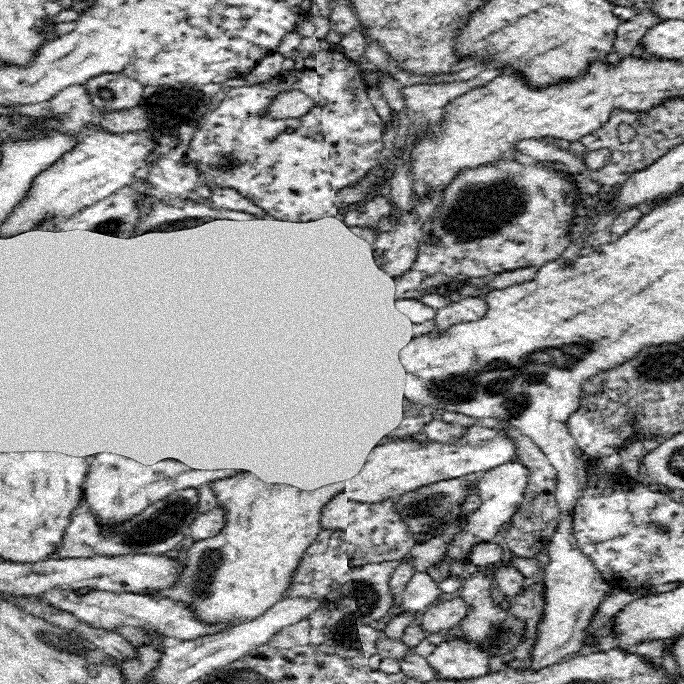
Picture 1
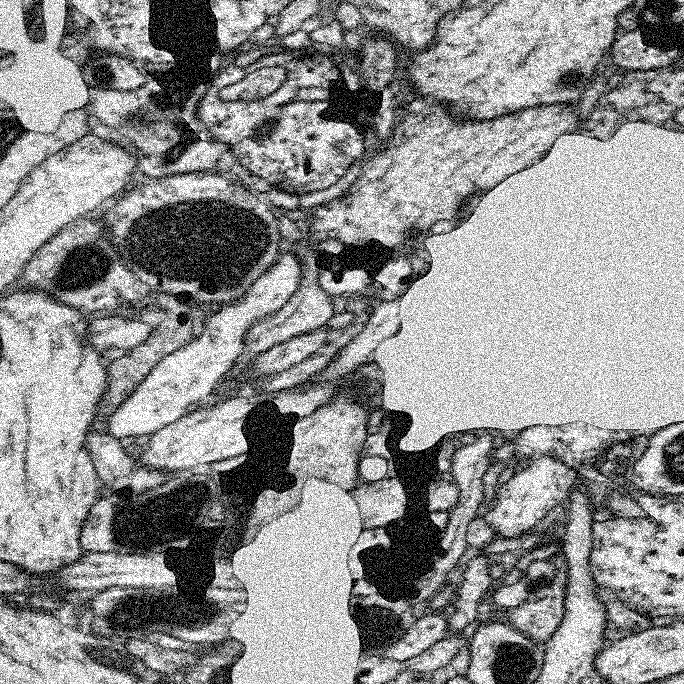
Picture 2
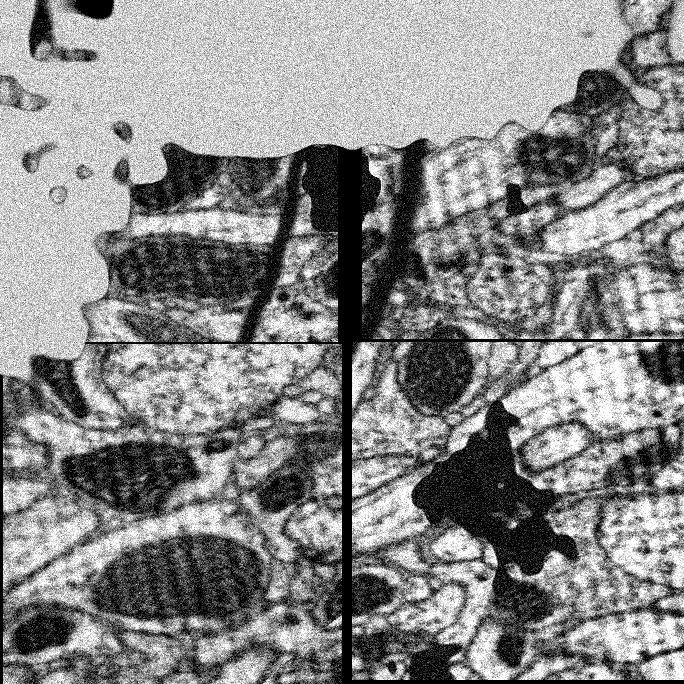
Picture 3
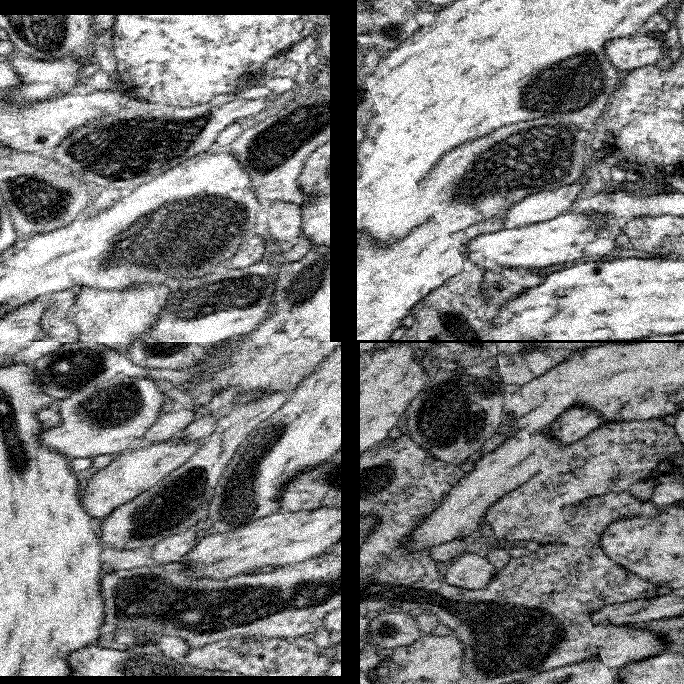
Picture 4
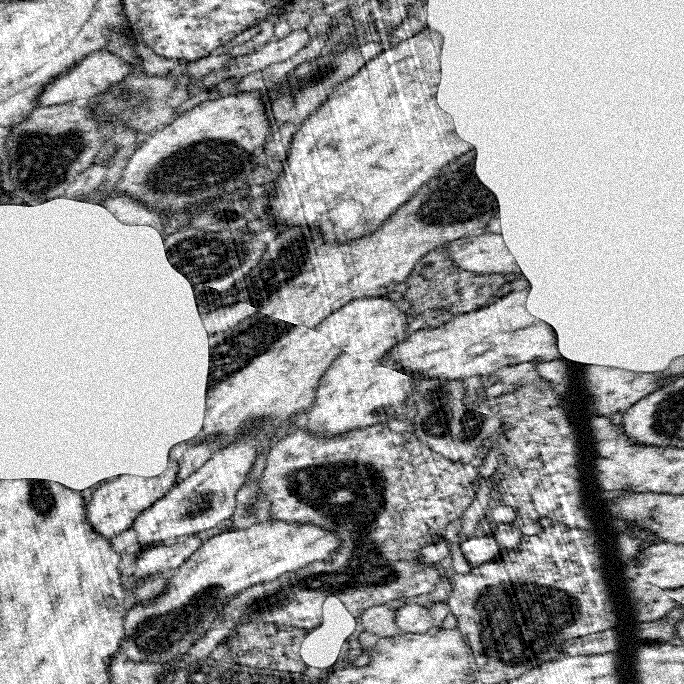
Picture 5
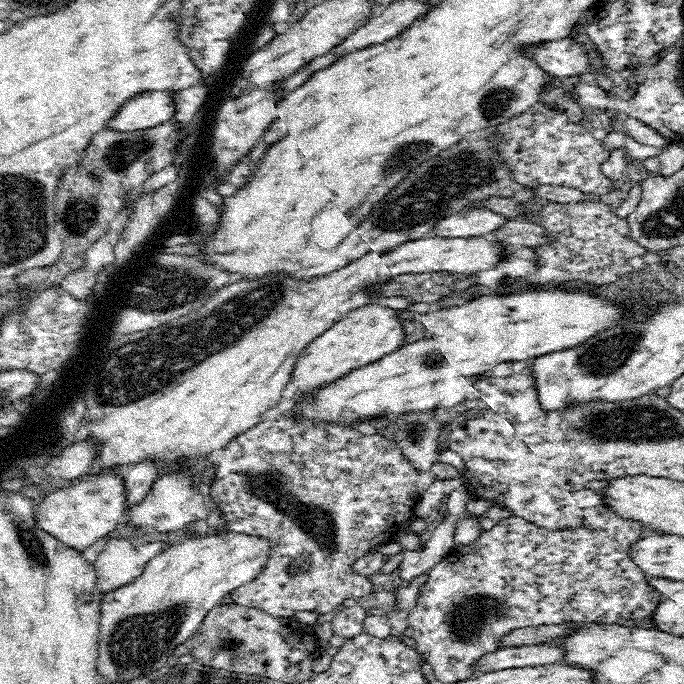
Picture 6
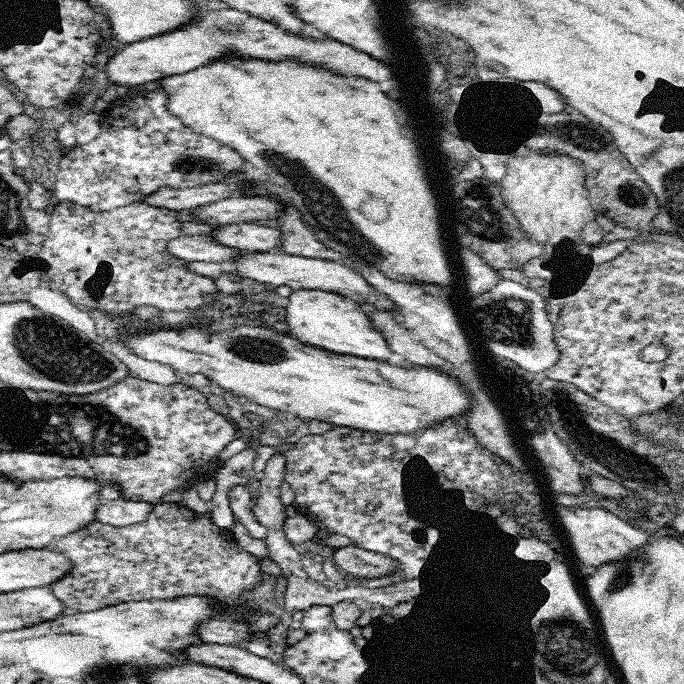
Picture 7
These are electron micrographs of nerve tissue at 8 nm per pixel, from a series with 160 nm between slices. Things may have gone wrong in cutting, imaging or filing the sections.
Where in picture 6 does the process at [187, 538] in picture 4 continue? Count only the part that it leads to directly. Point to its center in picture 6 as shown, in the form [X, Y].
[122, 562]

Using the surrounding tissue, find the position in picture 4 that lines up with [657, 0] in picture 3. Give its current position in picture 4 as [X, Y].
[642, 0]

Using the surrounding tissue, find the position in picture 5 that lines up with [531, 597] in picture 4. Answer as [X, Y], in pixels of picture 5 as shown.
[554, 582]

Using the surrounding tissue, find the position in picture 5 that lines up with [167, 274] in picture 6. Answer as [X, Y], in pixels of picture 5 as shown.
[181, 265]

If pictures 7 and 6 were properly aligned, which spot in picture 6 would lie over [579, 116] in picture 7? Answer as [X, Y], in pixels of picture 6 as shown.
[113, 130]

